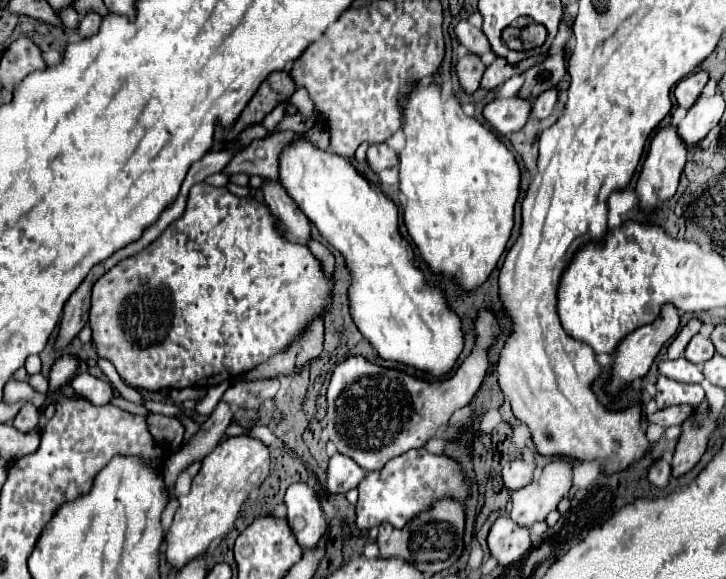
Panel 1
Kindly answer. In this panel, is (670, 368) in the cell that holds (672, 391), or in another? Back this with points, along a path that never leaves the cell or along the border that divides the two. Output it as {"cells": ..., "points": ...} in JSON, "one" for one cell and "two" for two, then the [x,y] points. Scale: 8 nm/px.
{"cells":"two","points":[[661,375],[666,376],[667,378],[671,378],[671,380],[676,380],[677,382],[700,384]]}

